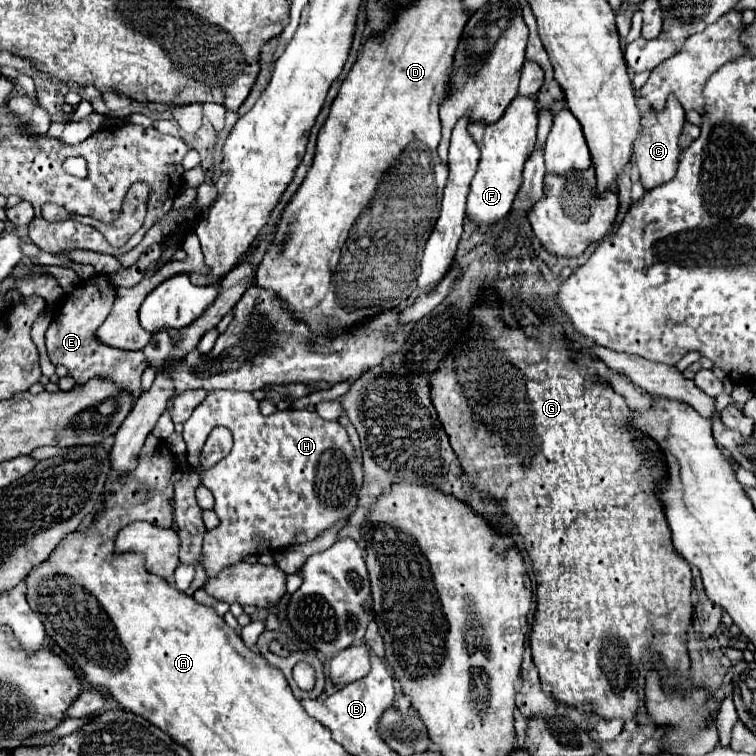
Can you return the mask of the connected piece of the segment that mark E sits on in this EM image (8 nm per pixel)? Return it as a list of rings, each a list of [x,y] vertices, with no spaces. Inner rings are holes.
[[[97,273],[91,279],[81,281],[71,295],[65,295],[55,319],[51,321],[45,339],[47,339],[47,353],[53,365],[63,365],[69,369],[69,375],[75,379],[77,385],[85,385],[89,379],[111,379],[117,387],[139,397],[141,391],[141,375],[147,367],[147,359],[143,351],[125,351],[115,349],[109,345],[101,345],[93,337],[93,331],[105,321],[109,309],[113,305],[113,285],[109,283],[107,275]]]

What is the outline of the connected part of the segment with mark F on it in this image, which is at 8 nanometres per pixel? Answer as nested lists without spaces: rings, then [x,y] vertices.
[[[515,97],[505,109],[503,117],[493,125],[469,125],[469,133],[481,151],[479,167],[471,183],[467,199],[467,217],[477,227],[491,227],[507,217],[513,207],[517,189],[521,185],[521,169],[533,153],[535,131],[537,131],[537,109],[535,97]]]

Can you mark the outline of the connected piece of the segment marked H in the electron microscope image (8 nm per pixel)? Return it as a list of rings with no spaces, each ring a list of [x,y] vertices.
[[[217,391],[217,393],[209,393],[205,397],[205,401],[193,411],[193,415],[183,423],[183,432],[182,436],[187,445],[187,461],[190,465],[199,465],[199,453],[205,444],[205,441],[212,431],[213,428],[217,425],[223,425],[227,427],[231,433],[233,433],[233,449],[231,453],[221,459],[215,467],[211,467],[209,471],[205,471],[201,475],[201,483],[213,493],[215,497],[215,513],[217,517],[221,519],[221,523],[213,529],[213,531],[207,531],[205,535],[205,541],[203,541],[203,553],[205,553],[205,571],[207,571],[207,577],[213,577],[213,573],[219,573],[223,567],[229,567],[233,563],[239,563],[245,555],[249,553],[255,553],[255,555],[263,555],[263,553],[273,553],[283,547],[289,547],[289,545],[299,545],[299,543],[307,543],[311,539],[315,539],[319,533],[323,533],[327,527],[335,525],[341,517],[349,517],[357,505],[357,497],[359,497],[359,489],[361,489],[361,483],[363,483],[363,469],[361,469],[361,461],[359,457],[355,455],[353,451],[353,445],[349,443],[349,437],[347,437],[347,431],[337,423],[337,421],[325,421],[321,419],[315,411],[275,411],[273,415],[265,417],[261,415],[259,411],[259,403],[253,399],[251,393],[229,393],[229,391]]]

